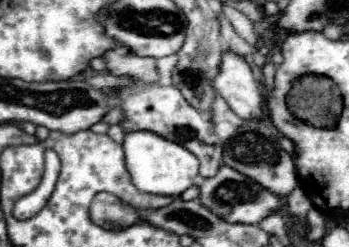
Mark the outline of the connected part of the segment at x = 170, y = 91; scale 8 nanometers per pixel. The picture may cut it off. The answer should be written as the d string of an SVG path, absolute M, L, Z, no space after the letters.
M136 84L132 88L124 88L118 92L118 98L122 100L122 108L126 112L126 120L122 124L124 132L130 130L150 130L156 132L168 140L174 140L178 144L182 144L184 148L188 148L198 160L200 160L200 176L202 178L212 178L222 162L222 142L220 138L214 134L214 126L210 122L210 118L204 112L198 112L196 108L192 108L184 96L180 94L180 90L176 90L174 86L142 86Z

